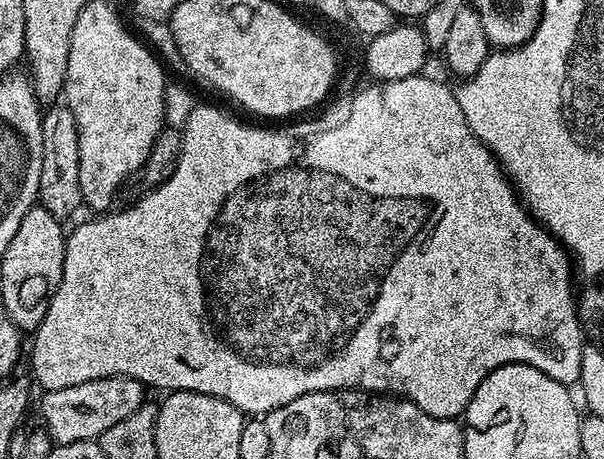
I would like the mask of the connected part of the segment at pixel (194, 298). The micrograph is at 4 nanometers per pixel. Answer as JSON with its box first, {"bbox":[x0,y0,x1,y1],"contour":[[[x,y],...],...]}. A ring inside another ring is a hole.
{"bbox":[32,76,583,419],"contour":[[[425,76],[369,83],[366,89],[361,89],[354,95],[345,121],[339,122],[335,127],[325,127],[325,137],[313,137],[313,141],[289,141],[289,137],[273,137],[273,127],[256,129],[253,125],[244,125],[243,122],[228,117],[223,110],[216,109],[213,105],[198,103],[195,111],[191,111],[191,119],[187,119],[181,135],[181,154],[179,163],[175,167],[175,175],[171,175],[171,179],[167,179],[167,183],[163,183],[157,189],[148,190],[141,195],[130,209],[121,209],[118,213],[109,211],[104,215],[94,216],[97,217],[94,221],[85,221],[74,233],[68,234],[63,259],[63,279],[47,307],[47,315],[43,315],[43,323],[36,329],[35,336],[32,338],[34,339],[32,376],[35,381],[37,376],[38,383],[43,387],[42,390],[75,387],[75,383],[87,383],[91,379],[104,377],[130,377],[150,390],[195,391],[223,399],[246,415],[264,415],[275,407],[283,407],[283,403],[291,403],[291,399],[299,399],[299,395],[332,389],[363,389],[370,393],[403,397],[406,401],[418,405],[423,411],[427,411],[427,415],[432,417],[457,419],[464,414],[471,403],[471,395],[477,393],[479,383],[483,383],[483,379],[487,379],[491,371],[504,365],[530,365],[538,369],[541,375],[551,375],[551,379],[566,387],[577,383],[580,379],[580,357],[583,346],[582,318],[579,316],[579,305],[575,297],[573,301],[575,269],[571,264],[570,254],[565,246],[525,208],[513,182],[506,177],[501,162],[475,136],[471,127],[467,127],[467,119],[459,107],[456,92],[452,88],[448,89],[443,82]]]}

